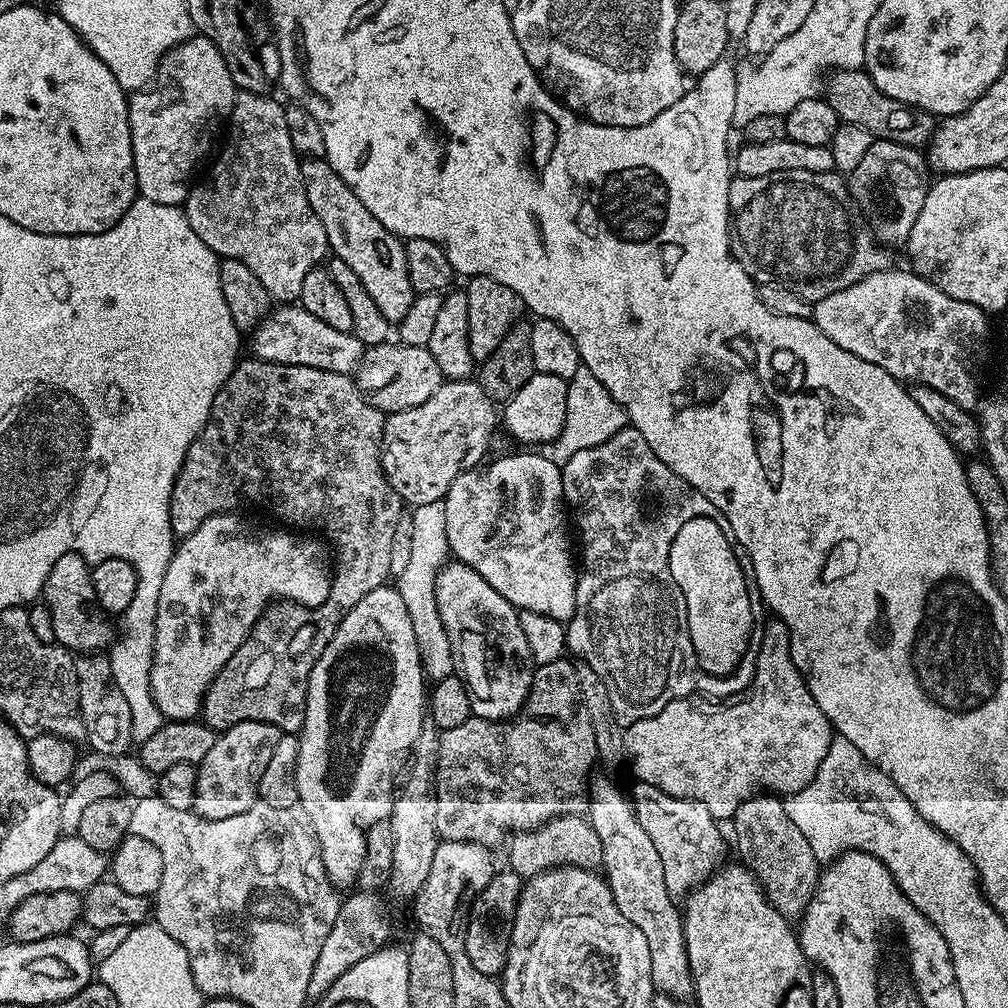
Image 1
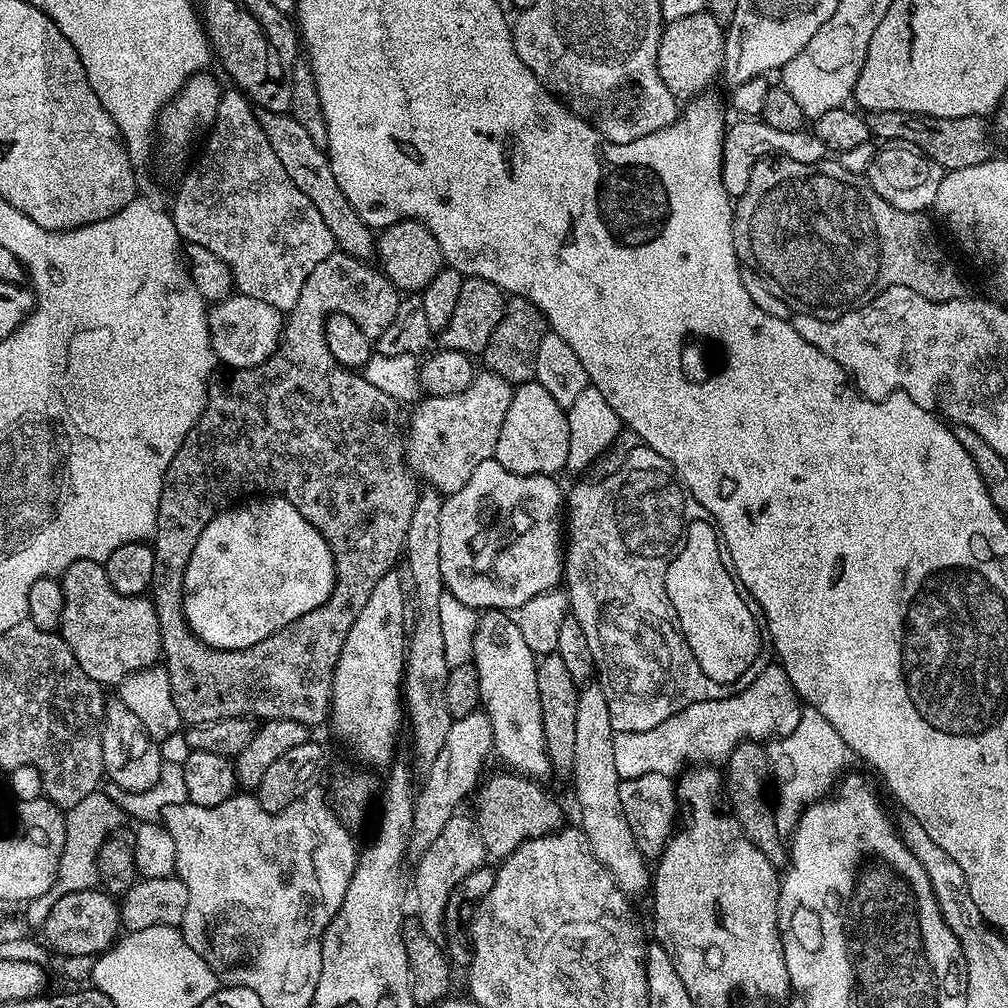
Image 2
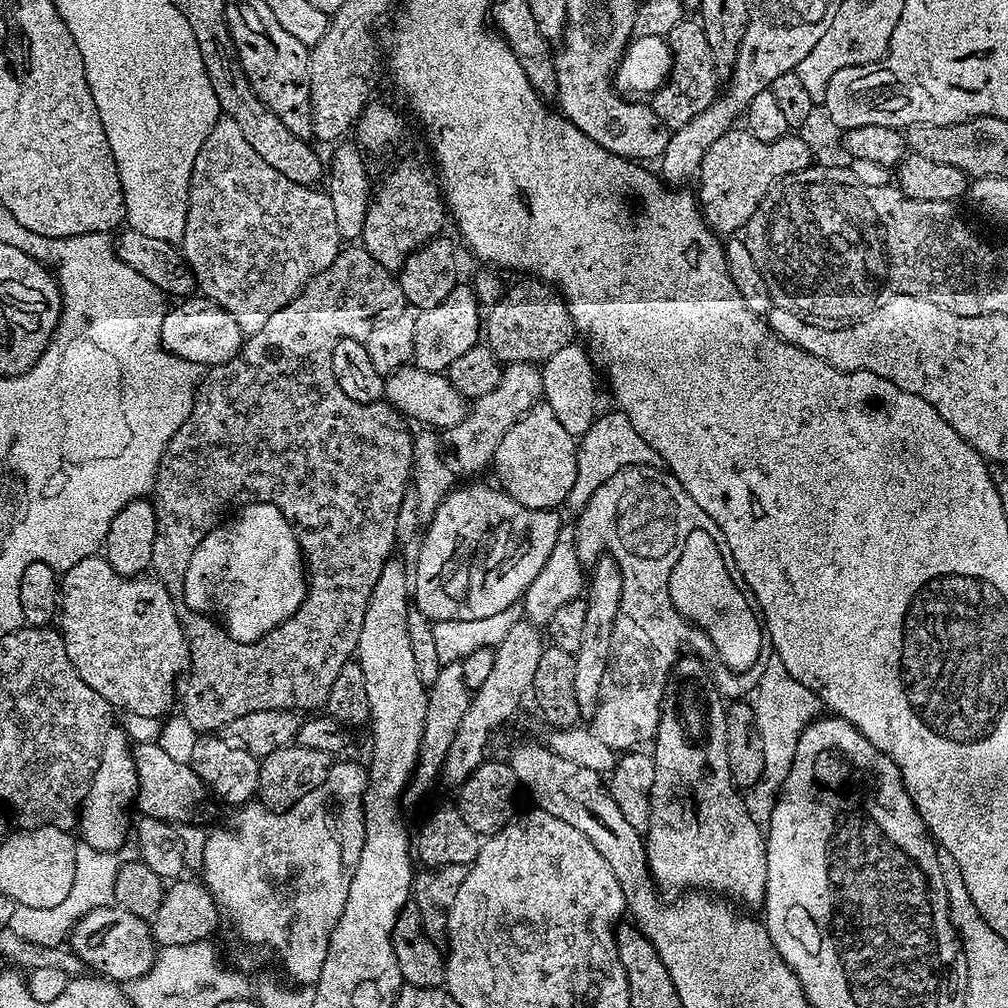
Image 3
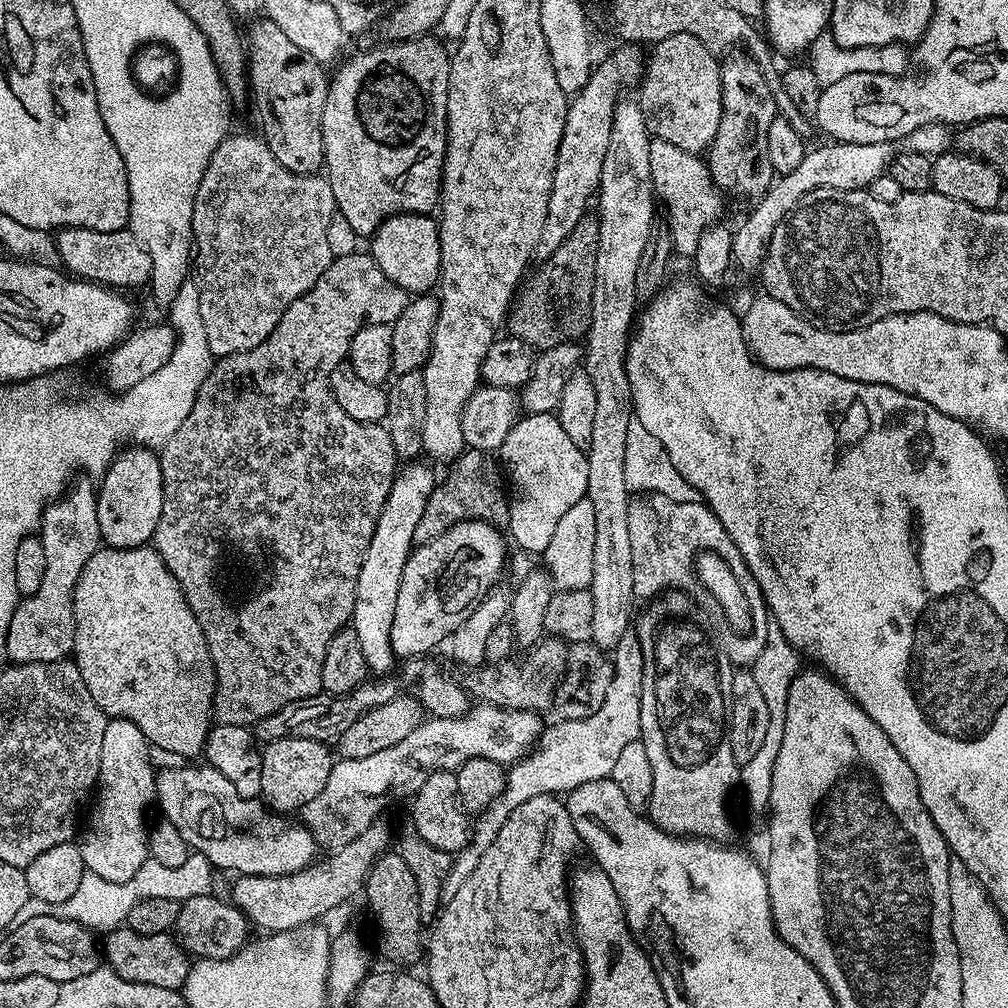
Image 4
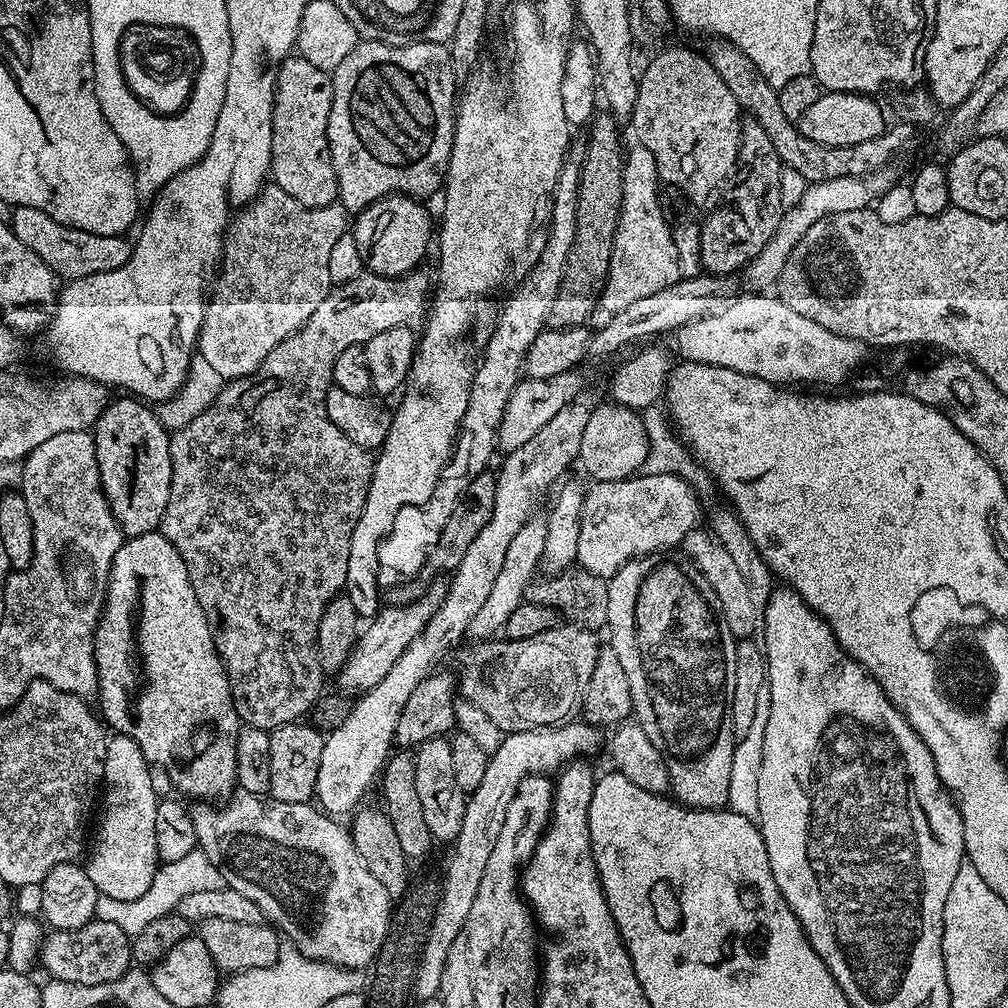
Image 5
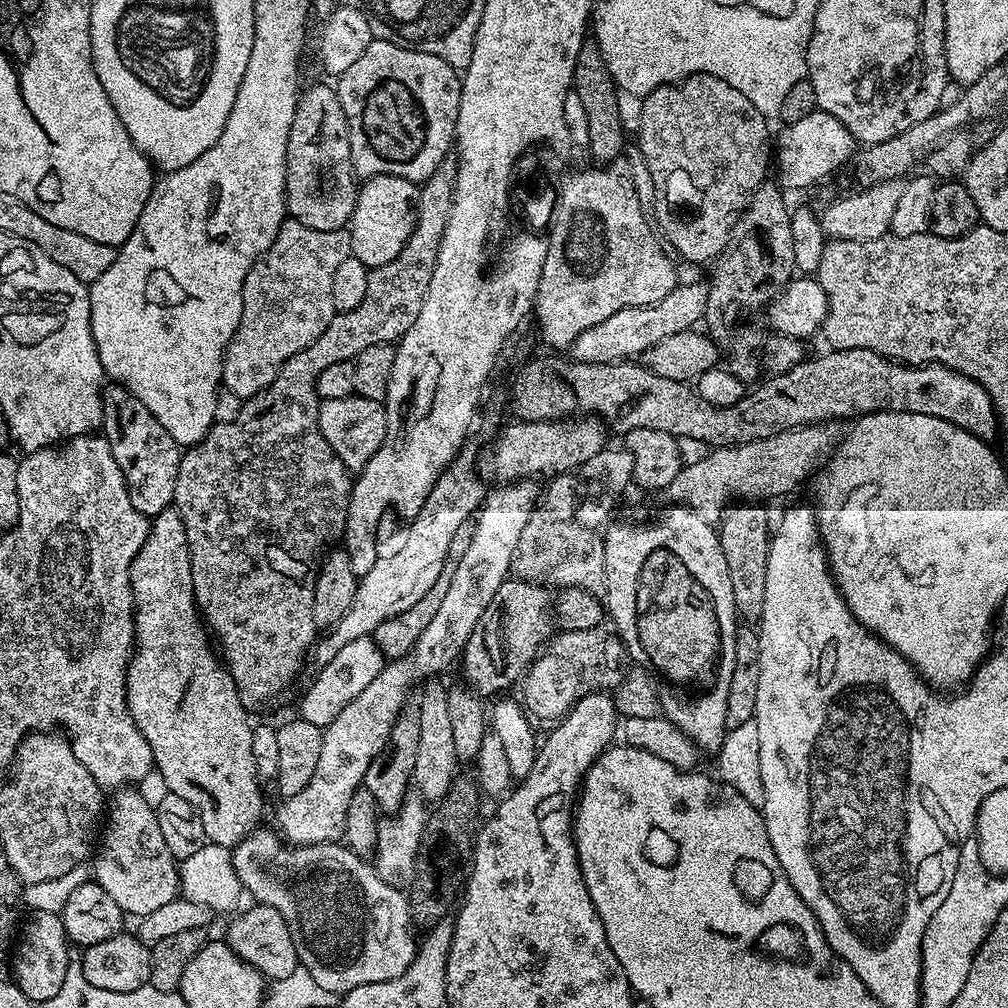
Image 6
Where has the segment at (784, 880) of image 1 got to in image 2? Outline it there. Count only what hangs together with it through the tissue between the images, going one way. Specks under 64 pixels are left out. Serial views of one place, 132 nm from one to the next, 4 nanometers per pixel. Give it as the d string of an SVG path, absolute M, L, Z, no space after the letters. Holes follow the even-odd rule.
M743 741L731 752L726 761L726 799L740 823L740 829L770 858L770 862L780 866L786 860L786 844L776 825L776 809L770 799L770 769L767 749L759 741Z

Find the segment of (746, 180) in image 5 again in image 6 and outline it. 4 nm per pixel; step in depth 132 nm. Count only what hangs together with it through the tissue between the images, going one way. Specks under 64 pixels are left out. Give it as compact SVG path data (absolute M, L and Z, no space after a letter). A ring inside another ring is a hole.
M765 182L751 196L747 208L733 223L728 247L716 257L711 265L712 277L706 280L708 297L703 323L726 357L729 372L741 382L755 381L762 372L762 364L756 361L756 347L760 336L748 324L743 324L751 312L756 312L787 287L797 271L794 254L794 234L790 230L792 212L784 201L785 193L779 183Z

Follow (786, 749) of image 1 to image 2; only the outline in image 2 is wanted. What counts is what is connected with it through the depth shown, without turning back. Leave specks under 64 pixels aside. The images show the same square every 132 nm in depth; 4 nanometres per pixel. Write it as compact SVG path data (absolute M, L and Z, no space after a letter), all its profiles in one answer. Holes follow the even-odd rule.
M769 663L768 667L736 696L721 700L694 702L686 706L678 714L666 718L666 722L658 722L654 730L638 730L637 732L617 732L614 735L614 767L618 769L621 780L642 778L642 774L662 774L675 777L683 773L689 766L720 766L737 745L750 739L765 741L772 737L781 737L794 726L798 726L798 718L802 711L800 695L794 690L786 670L779 663Z

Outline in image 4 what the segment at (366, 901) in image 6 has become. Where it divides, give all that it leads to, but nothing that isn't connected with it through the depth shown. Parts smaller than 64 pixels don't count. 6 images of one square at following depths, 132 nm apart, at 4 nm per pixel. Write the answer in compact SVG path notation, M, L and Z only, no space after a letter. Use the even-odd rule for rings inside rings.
M201 766L201 768L168 768L165 772L162 770L156 772L156 794L154 797L155 803L160 804L159 815L163 819L169 822L178 829L178 834L182 834L182 838L186 838L189 849L192 852L201 852L207 860L212 863L217 869L225 868L228 872L234 872L233 874L244 875L258 875L258 876L280 876L290 875L294 872L300 872L304 870L308 865L312 864L317 859L318 845L312 833L304 827L303 823L296 822L291 824L291 819L285 818L283 815L277 814L272 811L271 808L265 806L259 799L247 800L242 798L242 794L238 794L238 790L234 790L234 785L224 777L223 774L218 774L218 770L209 768L207 766Z

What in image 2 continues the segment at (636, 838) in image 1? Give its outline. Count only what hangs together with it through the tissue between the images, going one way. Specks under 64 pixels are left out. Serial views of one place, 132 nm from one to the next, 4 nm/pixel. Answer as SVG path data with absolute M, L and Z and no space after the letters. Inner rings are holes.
M589 682L579 689L579 693L574 762L570 769L572 784L576 787L576 804L580 807L579 827L592 853L610 870L616 885L625 894L647 893L650 864L644 853L636 849L630 822L626 822L626 814L622 810L622 798L618 798L621 779L614 767L614 733L604 687L598 682Z

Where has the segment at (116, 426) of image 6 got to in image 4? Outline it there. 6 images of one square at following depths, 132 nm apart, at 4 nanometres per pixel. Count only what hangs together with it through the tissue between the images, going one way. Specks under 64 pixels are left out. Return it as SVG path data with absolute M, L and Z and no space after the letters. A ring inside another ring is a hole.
M143 446L125 447L112 461L100 483L96 509L101 541L109 548L145 547L158 526L158 518L162 518L164 483L159 455Z

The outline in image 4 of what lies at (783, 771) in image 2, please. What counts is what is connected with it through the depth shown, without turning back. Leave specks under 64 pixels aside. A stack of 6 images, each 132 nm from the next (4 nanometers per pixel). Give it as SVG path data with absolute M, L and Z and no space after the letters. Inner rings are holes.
M769 627L766 646L762 654L756 659L756 663L751 665L750 671L754 674L754 682L758 682L758 687L766 698L766 707L770 710L770 730L766 730L766 742L762 742L758 754L750 758L742 766L738 780L744 784L744 800L748 803L748 820L754 827L760 830L767 829L769 818L770 786L774 778L774 762L778 758L778 750L782 746L782 730L786 722L786 702L788 701L788 691L794 682L794 678L801 672L801 657L798 655L792 643L784 637L782 630L778 627Z

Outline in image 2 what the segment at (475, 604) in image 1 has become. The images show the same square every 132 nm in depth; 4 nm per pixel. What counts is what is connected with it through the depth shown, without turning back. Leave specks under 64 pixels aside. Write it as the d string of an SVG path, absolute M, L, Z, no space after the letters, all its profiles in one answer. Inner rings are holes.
M488 610L479 617L474 630L470 663L478 670L478 690L483 712L493 727L495 755L506 760L511 769L532 778L541 778L552 767L544 745L542 702L538 698L538 658L526 646L522 630L504 610Z

